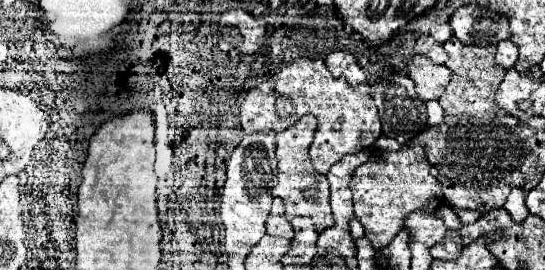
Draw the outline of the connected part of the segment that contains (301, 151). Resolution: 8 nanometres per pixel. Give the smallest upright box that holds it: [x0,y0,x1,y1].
[273,114,333,232]

